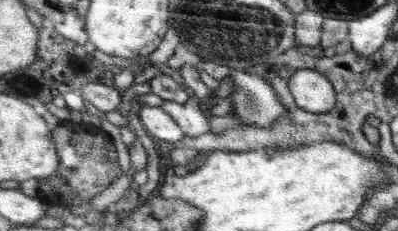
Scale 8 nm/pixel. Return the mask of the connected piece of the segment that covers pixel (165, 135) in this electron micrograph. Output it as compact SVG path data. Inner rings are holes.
M141 107L140 121L142 127L155 141L179 143L183 139L183 131L173 121L173 117L164 113L160 107Z

